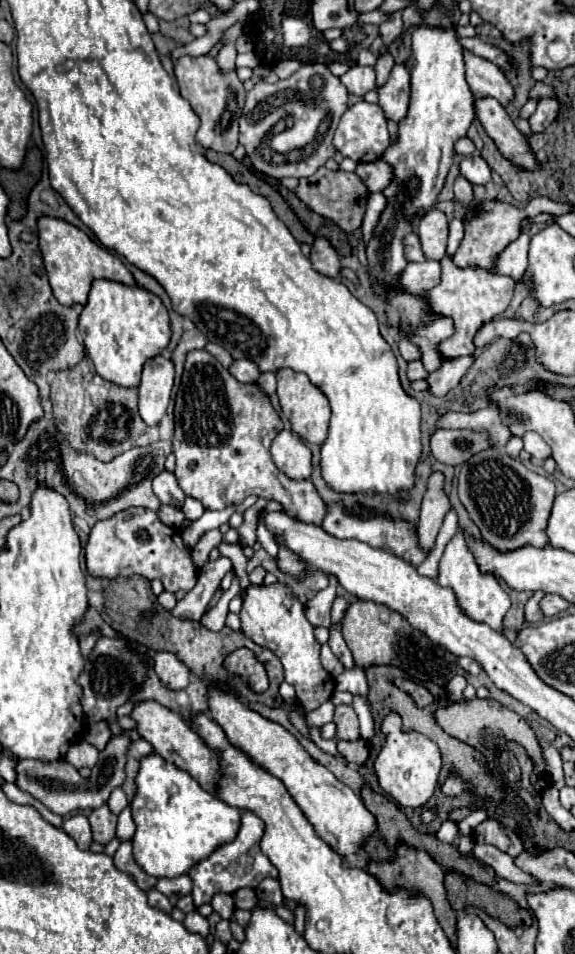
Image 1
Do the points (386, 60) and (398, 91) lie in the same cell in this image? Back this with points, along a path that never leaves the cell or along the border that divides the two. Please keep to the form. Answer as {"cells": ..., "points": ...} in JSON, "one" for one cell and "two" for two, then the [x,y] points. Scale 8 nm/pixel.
{"cells":"two","points":[[376,88],[385,86],[387,84],[391,71],[393,70],[393,67],[396,65]]}

